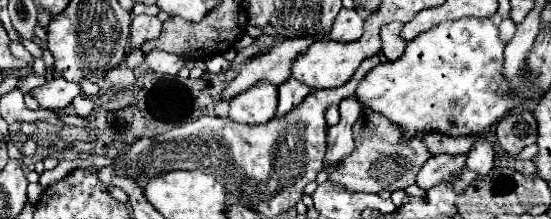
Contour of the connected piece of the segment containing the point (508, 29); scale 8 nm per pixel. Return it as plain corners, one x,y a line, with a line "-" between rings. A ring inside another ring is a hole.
508,16
508,18
504,18
502,24
500,24
500,36
502,36
504,42
508,42
508,40
514,38
514,34
516,34
516,22

